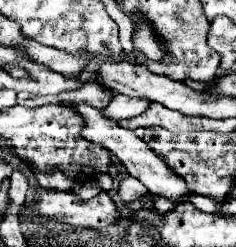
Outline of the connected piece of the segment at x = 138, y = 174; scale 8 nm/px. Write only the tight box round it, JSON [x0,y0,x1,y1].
[75,103,195,201]

